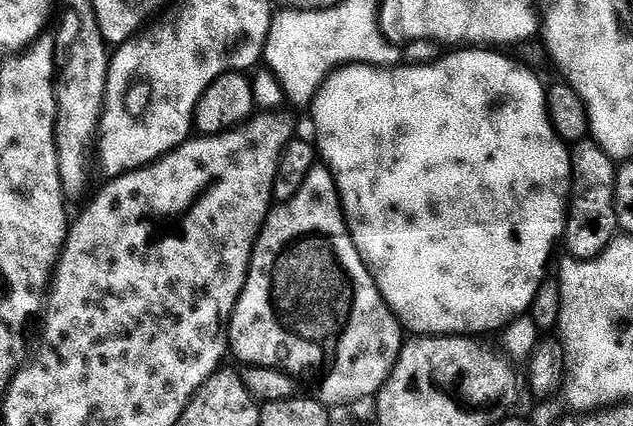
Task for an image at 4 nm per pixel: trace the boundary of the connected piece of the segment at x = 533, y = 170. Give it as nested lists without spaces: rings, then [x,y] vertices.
[[[456,49],[437,63],[428,63],[425,67],[404,67],[397,65],[391,69],[386,67],[365,67],[363,65],[349,65],[333,71],[329,75],[327,82],[321,88],[314,104],[316,110],[316,127],[321,131],[320,143],[318,142],[318,155],[321,160],[330,168],[333,177],[336,178],[336,184],[340,190],[340,204],[344,207],[344,220],[348,223],[350,237],[354,245],[358,245],[358,253],[366,261],[382,297],[387,301],[388,308],[400,320],[401,328],[422,335],[470,335],[473,337],[488,337],[491,331],[503,332],[508,324],[519,319],[531,308],[534,297],[538,289],[544,284],[548,267],[548,258],[552,255],[552,250],[556,247],[556,242],[561,242],[566,220],[568,218],[568,204],[570,202],[570,192],[572,189],[572,153],[569,144],[558,137],[558,133],[552,127],[552,122],[548,116],[548,93],[545,84],[540,84],[540,79],[532,71],[527,71],[520,63],[515,63],[512,59],[507,59],[496,49]]]

